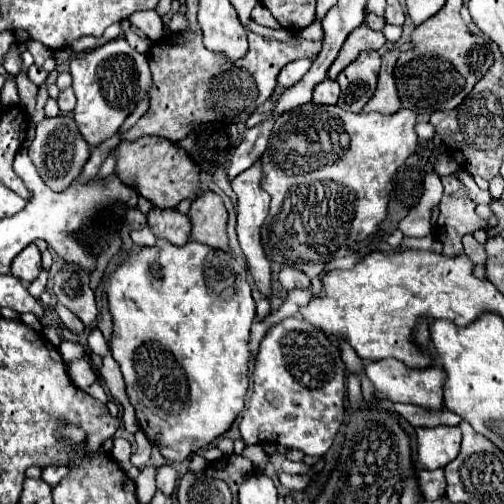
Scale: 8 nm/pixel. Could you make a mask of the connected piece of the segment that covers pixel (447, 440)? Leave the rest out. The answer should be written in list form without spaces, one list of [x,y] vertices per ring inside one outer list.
[[[436,426],[436,428],[416,428],[418,436],[418,464],[444,468],[458,456],[460,450],[460,428]]]

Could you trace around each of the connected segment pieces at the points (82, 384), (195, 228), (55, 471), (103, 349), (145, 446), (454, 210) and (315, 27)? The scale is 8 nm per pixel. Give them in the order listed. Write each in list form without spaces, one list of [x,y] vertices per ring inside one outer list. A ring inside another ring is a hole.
[[[78,358],[78,360],[68,362],[68,372],[70,372],[70,378],[74,380],[74,384],[76,384],[80,390],[90,388],[90,386],[98,380],[94,368],[92,368],[90,362],[84,360],[84,358]]]
[[[206,192],[204,196],[196,198],[196,202],[192,202],[188,210],[188,216],[192,220],[192,234],[190,234],[192,240],[224,252],[230,250],[226,236],[228,212],[224,208],[222,198],[216,192]]]
[[[48,466],[48,468],[44,468],[44,472],[42,472],[42,480],[48,482],[50,486],[56,486],[56,484],[62,482],[68,474],[70,474],[70,472],[68,472],[66,466]]]
[[[94,328],[94,330],[90,332],[90,336],[88,336],[88,346],[90,346],[90,350],[92,350],[96,356],[100,356],[100,358],[104,358],[104,356],[110,352],[108,340],[102,336],[102,332],[100,332],[98,328]]]
[[[140,442],[138,444],[136,452],[133,452],[130,458],[130,462],[136,466],[136,468],[143,468],[147,465],[152,450],[152,444],[150,442]]]
[[[444,176],[444,196],[440,202],[438,216],[438,240],[442,242],[444,256],[460,256],[464,254],[460,238],[464,234],[472,234],[478,228],[486,228],[488,222],[482,220],[474,208],[476,204],[468,198],[464,186],[456,180],[456,176]]]
[[[314,21],[308,27],[302,29],[300,32],[300,36],[306,40],[312,41],[320,41],[323,39],[324,31],[322,25],[318,21]]]

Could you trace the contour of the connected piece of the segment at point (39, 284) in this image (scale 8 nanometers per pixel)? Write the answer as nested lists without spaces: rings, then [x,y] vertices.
[[[43,269],[38,278],[29,285],[28,291],[30,294],[39,299],[39,296],[46,290],[47,280],[48,270]]]

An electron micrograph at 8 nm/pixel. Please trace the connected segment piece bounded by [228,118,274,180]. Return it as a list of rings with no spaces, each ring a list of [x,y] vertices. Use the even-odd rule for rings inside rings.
[[[274,118],[260,124],[260,126],[254,126],[254,128],[248,128],[240,146],[236,148],[234,152],[234,158],[230,162],[230,168],[228,168],[228,178],[232,180],[236,174],[244,172],[246,168],[250,168],[260,156],[262,152],[266,150],[266,144],[268,144],[268,136],[270,136],[270,130],[274,126]]]

